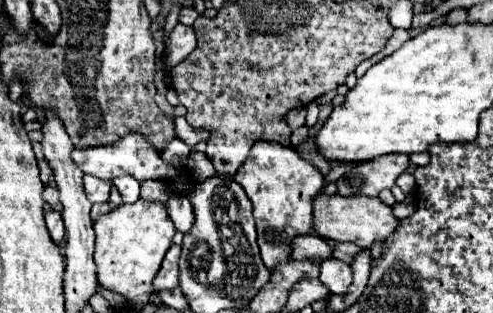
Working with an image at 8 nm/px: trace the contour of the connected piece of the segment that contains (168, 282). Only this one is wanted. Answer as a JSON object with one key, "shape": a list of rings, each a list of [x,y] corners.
{"shape":[[[171,245],[163,259],[163,265],[155,277],[155,291],[173,289],[179,285],[179,255],[181,255],[181,247]]]}

